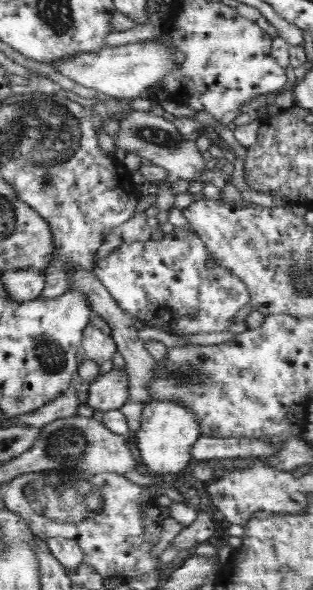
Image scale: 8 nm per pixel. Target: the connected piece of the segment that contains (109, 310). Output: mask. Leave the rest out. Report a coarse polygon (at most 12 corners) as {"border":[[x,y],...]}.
{"border":[[73,271],[69,288],[112,329],[128,375],[128,402],[147,404],[155,358],[133,316],[91,271]]}

